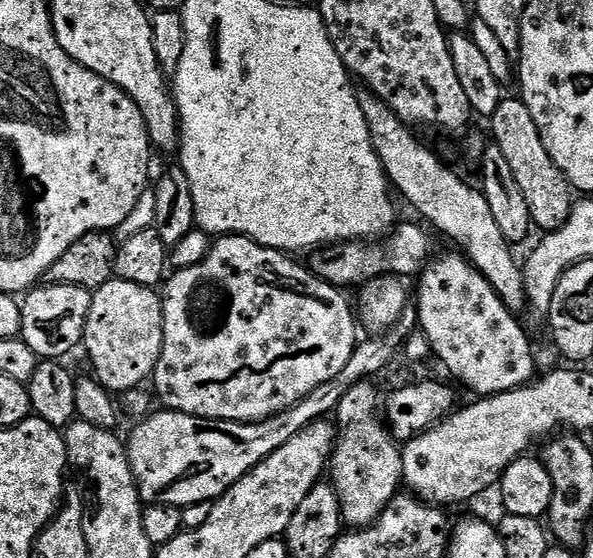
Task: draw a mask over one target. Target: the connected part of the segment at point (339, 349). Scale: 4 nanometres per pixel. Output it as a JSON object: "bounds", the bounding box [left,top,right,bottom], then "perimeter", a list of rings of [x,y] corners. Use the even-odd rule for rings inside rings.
{"bounds":[152,235,360,423],"perimeter":[[[223,235],[223,236],[221,236],[221,237],[218,237],[218,238],[215,238],[215,239],[214,239],[214,240],[213,240],[213,242],[211,242],[211,244],[210,244],[210,252],[209,252],[209,253],[208,253],[208,257],[204,257],[204,261],[200,261],[200,265],[192,265],[192,269],[180,269],[180,270],[179,270],[179,271],[174,271],[174,272],[173,272],[173,274],[171,274],[171,275],[170,275],[170,276],[169,276],[169,278],[167,278],[167,279],[166,279],[166,280],[165,280],[165,283],[164,283],[164,288],[165,288],[165,287],[166,287],[166,291],[165,291],[165,290],[163,290],[163,291],[162,291],[162,292],[161,292],[161,297],[162,297],[162,312],[163,312],[163,313],[164,313],[164,345],[163,345],[163,346],[162,346],[162,352],[161,352],[161,353],[160,353],[160,357],[159,357],[159,358],[158,358],[158,364],[157,364],[157,365],[156,365],[156,369],[155,369],[155,370],[154,370],[154,374],[153,374],[153,376],[152,376],[152,384],[153,384],[153,383],[154,383],[154,387],[155,387],[155,388],[154,388],[154,387],[153,387],[153,390],[154,390],[154,391],[155,391],[155,392],[156,392],[156,395],[157,395],[157,391],[156,391],[156,390],[158,390],[158,395],[159,395],[159,397],[160,397],[160,398],[162,398],[162,403],[161,403],[161,406],[162,406],[162,407],[163,407],[163,408],[166,408],[166,409],[169,409],[169,410],[171,410],[171,411],[179,411],[179,412],[180,412],[180,413],[184,413],[184,414],[185,414],[185,415],[195,415],[195,416],[196,416],[196,417],[200,417],[200,418],[201,418],[201,419],[223,419],[223,420],[224,420],[224,421],[232,421],[232,422],[233,422],[233,423],[259,423],[259,422],[260,422],[260,420],[261,420],[261,419],[270,419],[270,418],[271,418],[271,417],[272,417],[272,416],[274,416],[274,415],[278,415],[278,414],[279,414],[279,413],[280,413],[280,412],[281,412],[281,411],[282,411],[282,410],[284,410],[284,409],[285,409],[285,408],[286,408],[286,407],[291,407],[291,406],[292,406],[292,405],[296,405],[296,401],[300,401],[300,400],[301,400],[301,399],[302,399],[302,398],[303,398],[303,397],[305,397],[305,395],[307,395],[307,394],[308,394],[308,393],[312,393],[312,389],[316,389],[316,388],[317,388],[317,387],[319,387],[319,386],[320,386],[320,385],[324,385],[324,381],[332,381],[332,377],[336,377],[336,373],[340,373],[340,372],[341,372],[341,371],[342,371],[342,370],[343,370],[343,369],[344,369],[344,365],[348,365],[348,357],[352,357],[352,353],[353,353],[353,352],[354,352],[354,349],[355,349],[355,347],[357,347],[357,346],[358,346],[358,344],[359,344],[359,342],[360,342],[360,334],[359,334],[359,335],[358,335],[358,331],[359,331],[359,332],[360,332],[360,323],[359,323],[359,320],[358,320],[358,319],[357,319],[357,318],[356,318],[356,311],[355,311],[355,308],[354,308],[354,307],[353,307],[353,306],[352,306],[352,303],[351,303],[351,300],[350,300],[350,303],[349,303],[349,301],[348,301],[348,300],[346,300],[346,299],[345,299],[345,297],[344,297],[344,296],[342,296],[342,295],[345,295],[345,294],[343,294],[343,292],[342,292],[342,291],[341,291],[341,290],[339,290],[339,288],[336,288],[336,287],[334,287],[334,286],[333,286],[333,285],[331,285],[331,283],[325,283],[325,281],[323,281],[323,280],[322,280],[322,279],[320,279],[320,278],[318,278],[318,276],[317,276],[317,275],[315,275],[315,274],[314,274],[314,272],[313,272],[313,271],[311,271],[311,270],[310,270],[310,268],[309,268],[309,266],[306,266],[306,265],[303,265],[303,264],[302,264],[302,267],[301,267],[301,265],[300,265],[300,264],[298,264],[298,263],[293,263],[293,261],[292,261],[292,260],[290,260],[290,259],[293,259],[293,258],[291,258],[291,256],[290,256],[290,255],[289,255],[289,254],[286,254],[286,253],[283,253],[283,252],[281,252],[281,251],[273,251],[273,249],[271,249],[271,247],[262,247],[262,246],[261,246],[261,245],[259,245],[259,244],[258,244],[258,243],[257,243],[257,242],[256,242],[256,241],[255,241],[255,240],[254,240],[254,239],[249,239],[249,237],[248,237],[248,236],[247,236],[247,235]]]}

